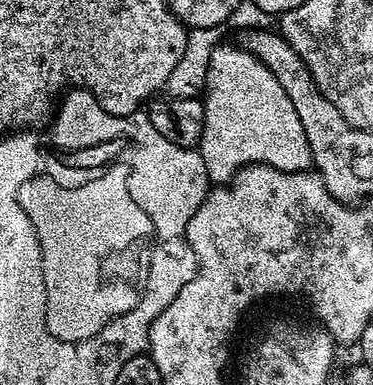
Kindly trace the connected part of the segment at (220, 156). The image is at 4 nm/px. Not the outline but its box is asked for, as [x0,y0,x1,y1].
[199,46,315,181]

